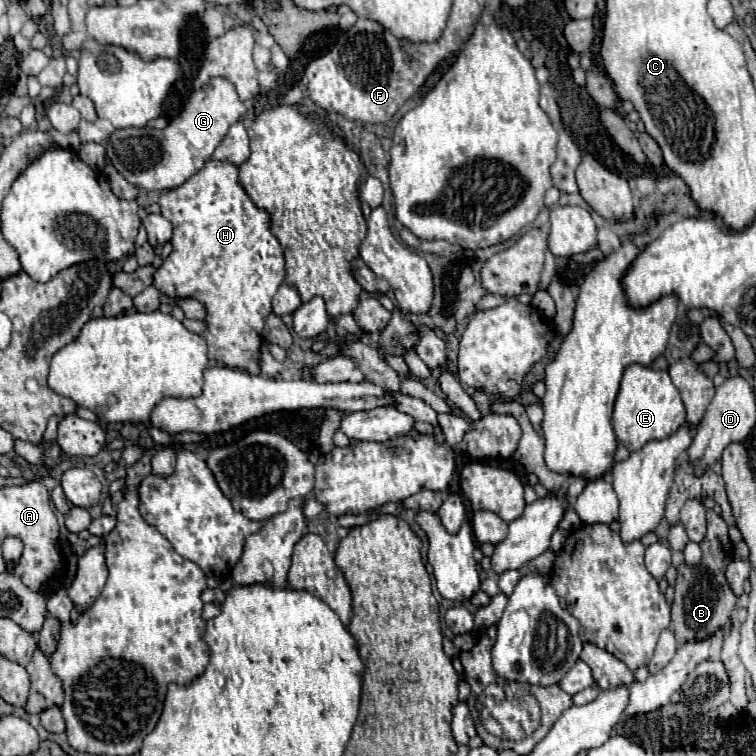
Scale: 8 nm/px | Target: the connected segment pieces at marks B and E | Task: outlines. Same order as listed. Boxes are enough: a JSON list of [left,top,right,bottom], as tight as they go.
[[672,509,736,643],[612,365,686,451]]

